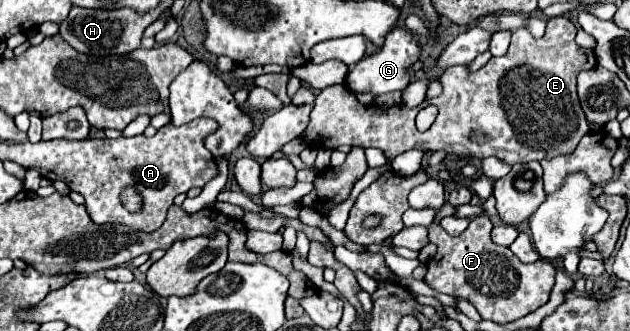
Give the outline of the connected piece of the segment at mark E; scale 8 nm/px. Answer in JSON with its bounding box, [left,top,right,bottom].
[304,17,596,165]

